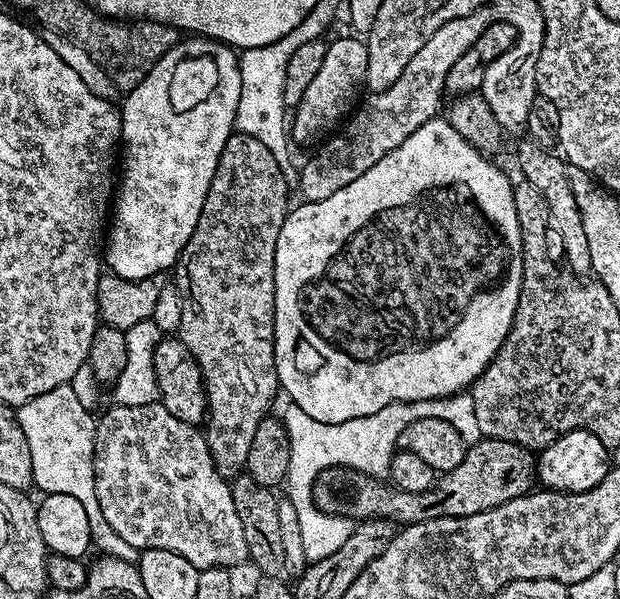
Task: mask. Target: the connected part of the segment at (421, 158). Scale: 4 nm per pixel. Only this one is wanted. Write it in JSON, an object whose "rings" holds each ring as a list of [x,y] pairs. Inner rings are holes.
{"rings":[[[435,117],[428,120],[424,125],[420,125],[420,129],[416,129],[416,133],[409,135],[399,147],[392,149],[392,153],[388,153],[383,159],[376,161],[376,165],[372,165],[372,169],[360,173],[360,177],[356,177],[356,181],[344,185],[344,189],[336,189],[336,193],[332,193],[332,197],[324,197],[315,203],[302,201],[299,204],[299,207],[297,204],[287,214],[284,225],[280,229],[280,237],[276,241],[276,269],[274,270],[274,276],[276,277],[276,293],[274,294],[275,373],[278,374],[281,390],[283,392],[286,390],[294,398],[291,399],[293,406],[304,409],[304,413],[308,413],[308,417],[312,417],[321,423],[343,423],[344,421],[352,421],[356,417],[368,417],[372,413],[384,409],[384,405],[411,403],[421,399],[444,399],[448,395],[465,392],[482,376],[484,369],[492,361],[492,357],[496,357],[500,345],[508,337],[516,313],[516,305],[522,288],[522,234],[516,217],[512,179],[509,179],[494,164],[494,161],[491,161],[482,152],[477,151],[471,143],[464,141],[464,137],[460,137],[460,133],[456,133],[456,129],[451,125],[449,118]]]}

